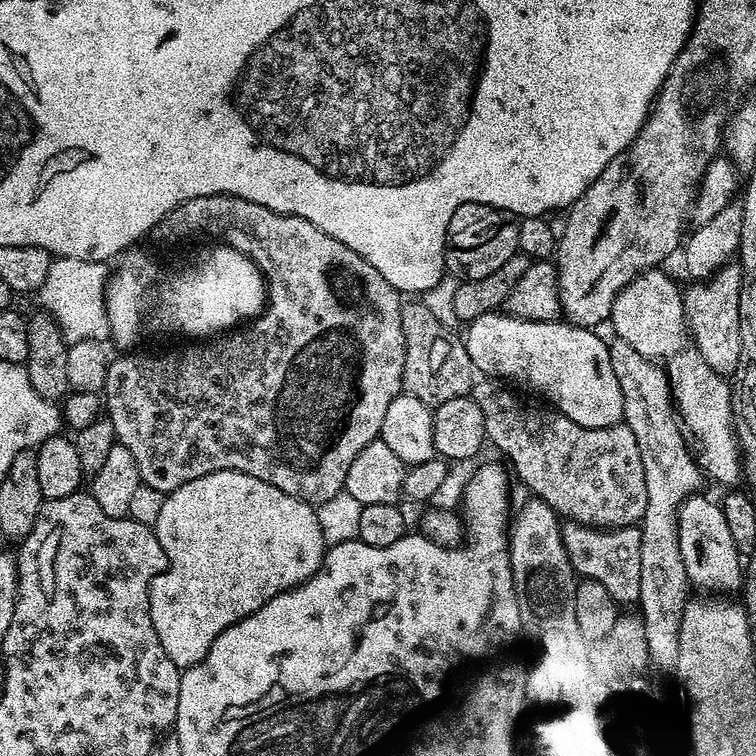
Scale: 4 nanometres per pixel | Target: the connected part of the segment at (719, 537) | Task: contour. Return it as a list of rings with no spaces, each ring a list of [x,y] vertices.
[[[693,494],[680,505],[680,545],[682,562],[686,562],[689,585],[705,588],[708,594],[732,594],[742,584],[742,557],[730,538],[726,518],[714,499]]]

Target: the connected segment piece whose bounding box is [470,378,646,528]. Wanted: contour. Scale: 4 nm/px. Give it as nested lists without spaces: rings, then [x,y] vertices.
[[[480,378],[473,383],[472,391],[470,393],[472,400],[474,402],[478,402],[478,407],[482,410],[482,418],[486,422],[486,440],[489,445],[493,444],[494,447],[497,448],[498,451],[501,452],[502,455],[508,456],[507,463],[510,465],[512,463],[511,471],[514,473],[516,471],[516,476],[521,480],[522,483],[525,484],[526,487],[529,488],[531,495],[533,497],[539,498],[547,502],[547,504],[553,508],[556,512],[556,515],[565,518],[567,521],[575,522],[577,524],[585,524],[586,526],[590,526],[591,528],[630,528],[636,525],[639,525],[640,521],[643,520],[644,515],[646,514],[646,470],[642,470],[642,454],[638,452],[638,438],[634,438],[634,430],[630,430],[630,426],[623,422],[615,424],[614,426],[606,426],[605,428],[591,428],[590,426],[578,426],[578,422],[574,422],[570,418],[566,418],[566,414],[562,414],[561,412],[557,412],[555,408],[551,406],[543,406],[544,408],[535,408],[532,404],[527,404],[524,400],[519,400],[518,397],[515,396],[514,393],[511,392],[513,389],[511,387],[505,386],[503,383],[497,382],[492,378]]]

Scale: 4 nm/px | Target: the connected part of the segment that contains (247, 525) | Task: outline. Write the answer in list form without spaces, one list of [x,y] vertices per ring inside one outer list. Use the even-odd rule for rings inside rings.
[[[230,470],[194,478],[194,482],[186,482],[186,486],[167,493],[154,531],[168,559],[168,570],[159,572],[148,587],[150,618],[162,650],[181,670],[202,662],[222,630],[254,614],[270,598],[306,582],[318,570],[326,551],[322,526],[318,526],[313,505],[282,494],[278,486],[270,486],[262,478]]]

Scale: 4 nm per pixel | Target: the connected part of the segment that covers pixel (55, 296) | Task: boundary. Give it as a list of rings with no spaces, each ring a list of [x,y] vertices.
[[[57,256],[46,272],[46,282],[38,289],[39,307],[56,319],[65,341],[77,344],[83,340],[107,341],[110,336],[110,322],[106,314],[104,287],[108,285],[110,268],[107,263],[82,258]]]

